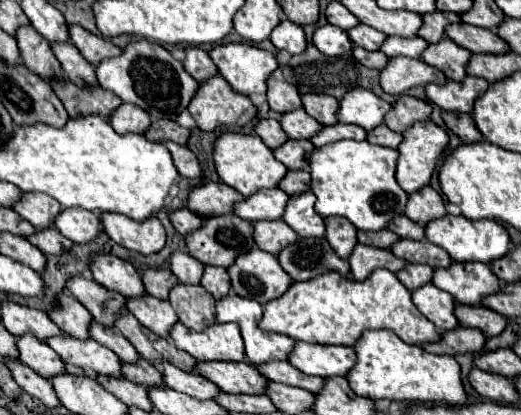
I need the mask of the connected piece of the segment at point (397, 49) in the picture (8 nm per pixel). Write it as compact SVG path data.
M388 36L384 44L380 46L380 52L386 56L408 56L408 58L420 58L422 50L428 46L422 38L400 38L400 36Z

